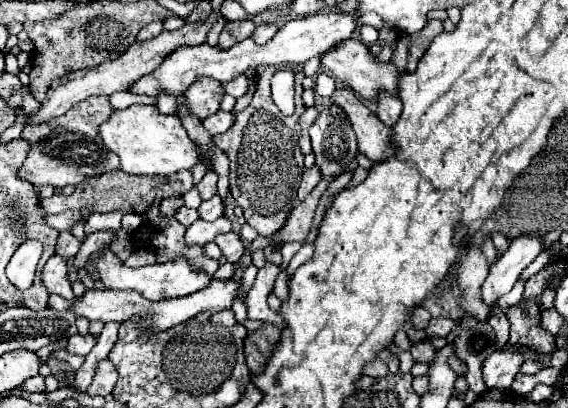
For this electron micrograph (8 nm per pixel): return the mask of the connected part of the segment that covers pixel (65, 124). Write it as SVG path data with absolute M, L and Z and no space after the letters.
M89 97L87 101L81 101L79 105L69 109L67 115L55 117L47 123L27 125L21 137L29 141L31 149L23 167L19 169L19 177L33 185L53 185L57 189L63 189L65 185L79 185L87 177L117 169L119 157L115 157L115 153L109 153L97 135L99 125L109 119L111 111L113 107L109 105L107 97Z

